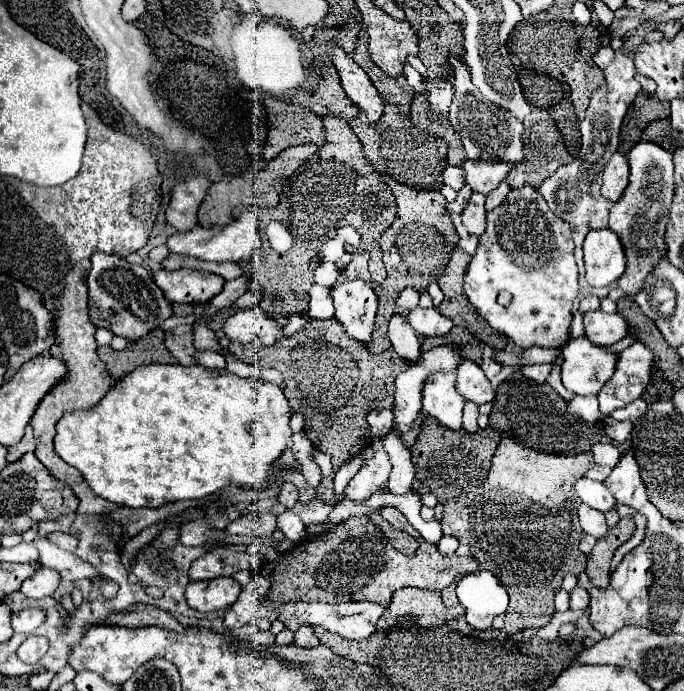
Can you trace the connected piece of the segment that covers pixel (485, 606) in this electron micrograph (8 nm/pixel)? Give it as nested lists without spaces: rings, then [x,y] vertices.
[[[473,572],[457,584],[457,598],[465,606],[465,620],[475,630],[485,630],[507,610],[507,590],[489,572]]]

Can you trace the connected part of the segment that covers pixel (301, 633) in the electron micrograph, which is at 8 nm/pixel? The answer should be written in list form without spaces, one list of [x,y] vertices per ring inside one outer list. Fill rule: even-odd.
[[[303,625],[294,633],[293,643],[303,648],[314,648],[320,644],[320,641],[311,627]]]

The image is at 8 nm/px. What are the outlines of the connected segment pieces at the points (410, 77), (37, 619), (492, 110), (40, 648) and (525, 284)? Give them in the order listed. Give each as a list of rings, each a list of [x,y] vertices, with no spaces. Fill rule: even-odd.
[[[407,64],[405,66],[405,78],[407,78],[407,82],[409,82],[409,86],[413,88],[416,95],[422,95],[424,93],[423,80],[421,80],[421,76]]]
[[[25,608],[17,614],[13,614],[13,630],[31,634],[37,626],[45,622],[45,610],[43,608]]]
[[[451,56],[453,72],[455,72],[455,94],[449,110],[449,120],[453,128],[459,132],[461,142],[465,146],[467,158],[469,160],[497,160],[497,162],[509,162],[517,164],[519,160],[525,158],[525,124],[517,120],[513,114],[509,114],[505,108],[485,100],[475,84],[471,82],[469,70],[455,58]]]
[[[29,636],[17,650],[17,656],[25,662],[25,664],[35,664],[39,662],[39,658],[47,652],[49,644],[47,644],[47,638],[45,636]]]
[[[531,186],[511,190],[501,206],[487,212],[487,230],[479,238],[477,252],[465,272],[465,294],[489,326],[511,338],[517,346],[559,348],[569,340],[571,306],[577,298],[577,264],[573,258],[571,226],[549,210],[543,196],[533,194],[541,192]],[[501,296],[509,296],[509,300],[501,302]]]

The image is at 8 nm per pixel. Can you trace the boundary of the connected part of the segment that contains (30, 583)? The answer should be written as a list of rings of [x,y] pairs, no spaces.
[[[39,566],[35,570],[35,574],[21,584],[19,592],[23,592],[29,598],[45,598],[55,592],[55,588],[59,586],[59,580],[61,580],[61,576],[57,570],[47,568],[47,566]]]

